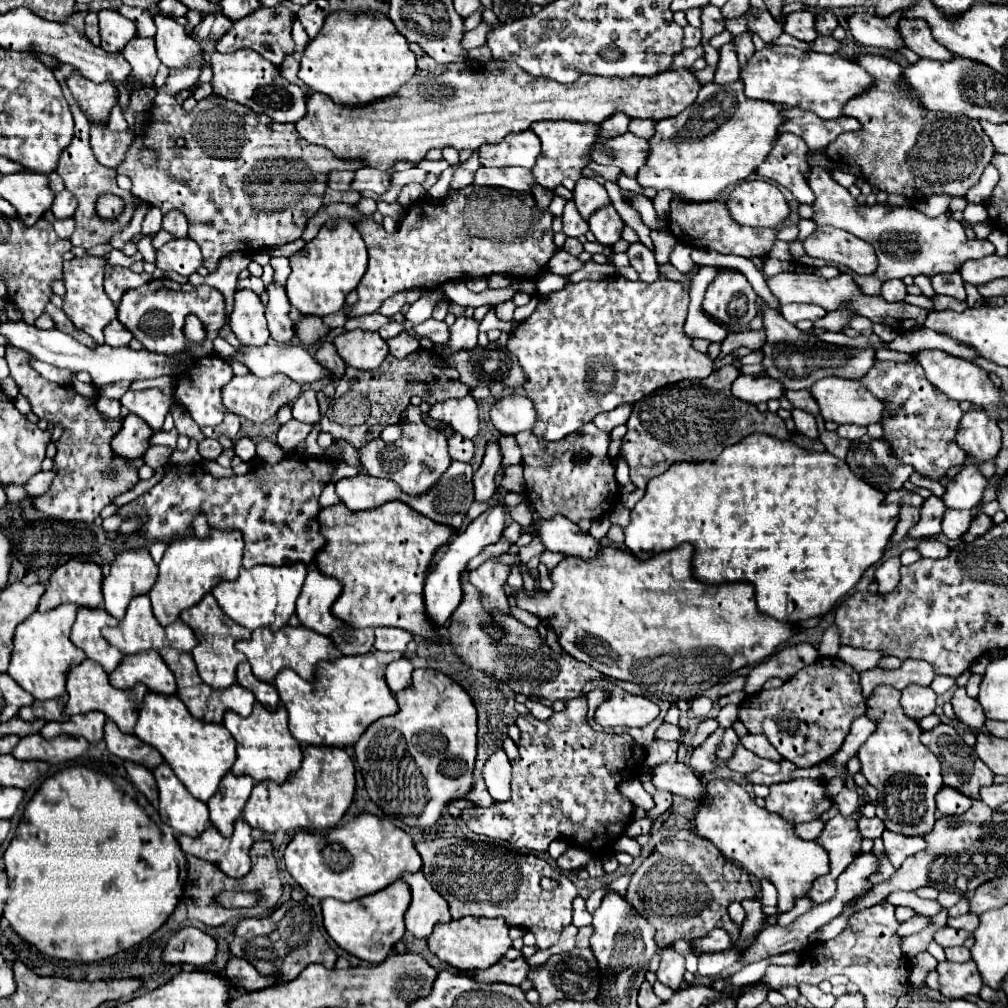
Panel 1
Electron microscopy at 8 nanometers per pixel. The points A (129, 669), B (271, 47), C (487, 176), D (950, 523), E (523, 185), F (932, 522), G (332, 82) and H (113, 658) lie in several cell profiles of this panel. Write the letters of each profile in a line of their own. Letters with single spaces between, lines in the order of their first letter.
A
B
C E
D
F
G
H

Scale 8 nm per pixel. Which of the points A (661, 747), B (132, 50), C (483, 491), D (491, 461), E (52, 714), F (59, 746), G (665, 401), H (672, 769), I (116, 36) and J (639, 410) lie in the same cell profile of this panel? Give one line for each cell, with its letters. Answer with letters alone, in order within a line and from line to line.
A
B
C D
E
F
G J
H
I

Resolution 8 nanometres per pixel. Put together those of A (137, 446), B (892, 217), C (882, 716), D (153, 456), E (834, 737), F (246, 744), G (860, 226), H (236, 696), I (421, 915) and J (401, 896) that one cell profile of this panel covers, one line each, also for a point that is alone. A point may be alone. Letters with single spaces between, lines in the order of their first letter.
A
B G
C
D
E
F
H
I
J

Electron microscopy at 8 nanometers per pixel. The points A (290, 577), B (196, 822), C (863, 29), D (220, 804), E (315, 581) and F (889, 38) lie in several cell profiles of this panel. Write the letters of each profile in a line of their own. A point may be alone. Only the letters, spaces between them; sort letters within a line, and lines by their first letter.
A
B
C F
D
E

